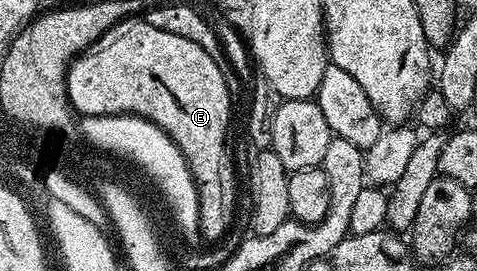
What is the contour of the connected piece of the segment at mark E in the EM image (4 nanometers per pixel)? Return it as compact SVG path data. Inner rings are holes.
M129 17L121 23L116 23L104 34L99 41L92 44L87 51L76 56L68 69L68 101L72 104L73 112L81 116L89 115L137 115L148 119L154 125L160 127L173 139L174 145L181 150L182 157L189 165L189 171L193 175L193 181L197 185L198 209L200 210L200 234L205 240L219 241L224 238L233 226L232 214L236 211L236 175L232 172L232 159L228 156L228 147L224 142L228 139L228 118L232 115L234 99L227 92L226 80L221 69L214 63L214 58L207 56L206 51L194 41L186 40L178 34L168 33L163 29L154 29L148 25L144 17Z

